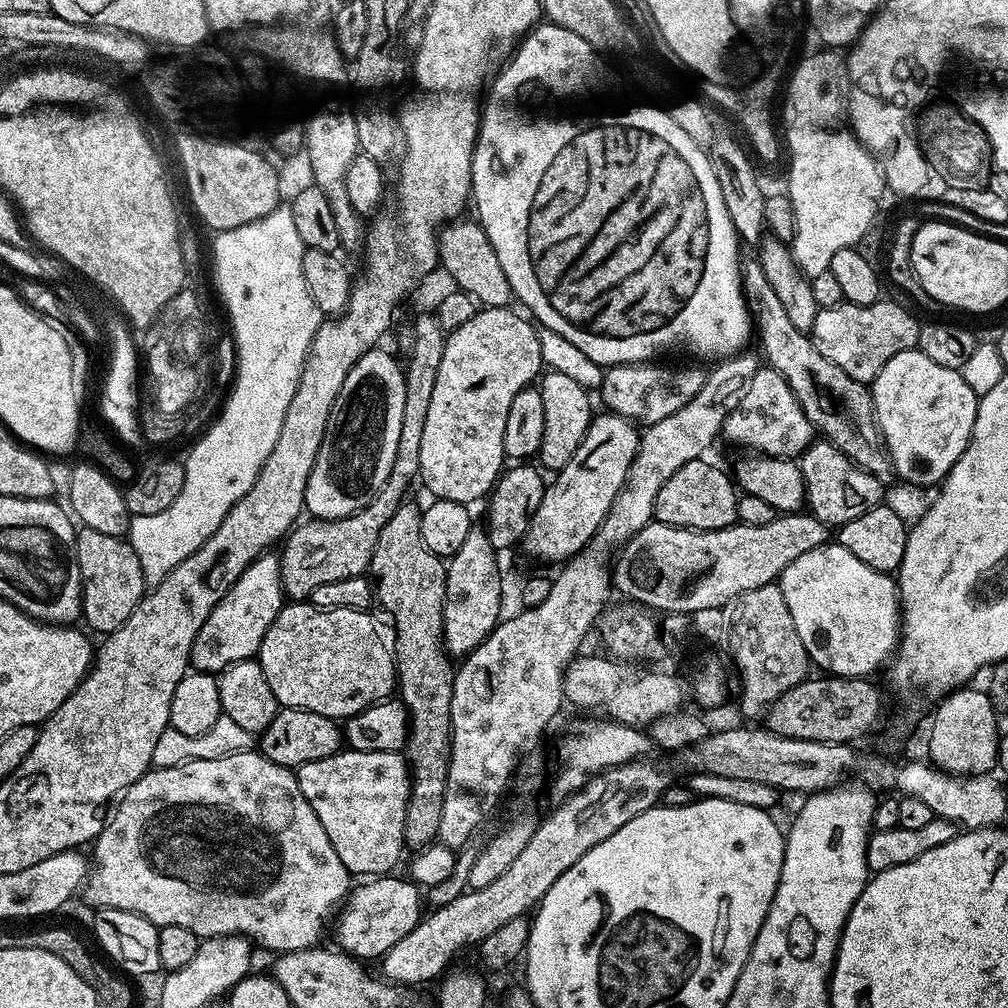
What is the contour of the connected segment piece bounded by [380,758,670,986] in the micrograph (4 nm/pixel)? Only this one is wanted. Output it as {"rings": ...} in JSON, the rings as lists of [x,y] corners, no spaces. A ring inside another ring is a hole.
{"rings":[[[645,758],[614,766],[592,777],[573,796],[563,797],[557,803],[560,805],[536,824],[530,842],[526,842],[526,850],[514,858],[514,863],[499,878],[490,882],[490,886],[465,890],[446,906],[432,908],[429,916],[427,913],[418,926],[401,942],[396,942],[381,959],[381,975],[400,986],[435,981],[445,975],[455,952],[462,951],[467,944],[479,946],[487,936],[494,934],[494,930],[506,926],[506,922],[514,922],[514,918],[531,913],[550,886],[554,886],[582,854],[594,850],[598,842],[622,830],[622,826],[638,818],[638,814],[661,803],[670,777],[652,762]]]}

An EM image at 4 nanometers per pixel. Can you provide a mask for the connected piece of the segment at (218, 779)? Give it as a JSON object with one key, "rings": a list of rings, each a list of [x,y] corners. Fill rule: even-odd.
{"rings":[[[259,751],[239,752],[209,760],[191,760],[169,768],[152,768],[122,793],[116,806],[116,813],[107,817],[104,828],[96,835],[94,847],[91,849],[93,852],[90,852],[94,863],[82,889],[82,897],[84,896],[85,902],[92,910],[126,910],[146,918],[160,928],[186,926],[186,930],[201,938],[247,936],[259,947],[261,944],[262,947],[269,948],[272,954],[279,954],[317,947],[321,943],[320,935],[324,932],[324,923],[333,919],[334,913],[345,903],[350,891],[350,873],[346,866],[342,866],[342,858],[334,854],[334,846],[330,846],[330,838],[326,838],[326,830],[322,830],[318,814],[314,814],[310,802],[306,802],[298,786],[295,771],[276,765]]]}

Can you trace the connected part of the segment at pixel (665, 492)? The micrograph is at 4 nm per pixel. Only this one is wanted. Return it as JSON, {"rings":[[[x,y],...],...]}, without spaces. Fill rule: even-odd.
{"rings":[[[708,458],[691,460],[682,466],[658,490],[655,519],[662,524],[673,524],[679,528],[725,528],[737,523],[736,501],[738,488],[733,477],[728,476]]]}

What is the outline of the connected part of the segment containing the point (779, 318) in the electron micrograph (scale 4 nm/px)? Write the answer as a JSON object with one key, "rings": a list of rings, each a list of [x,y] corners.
{"rings":[[[745,259],[740,269],[740,283],[744,286],[746,303],[755,327],[760,332],[760,344],[764,347],[767,367],[773,368],[790,386],[794,398],[802,406],[806,418],[810,418],[813,429],[828,443],[832,444],[846,458],[853,460],[858,467],[870,474],[885,477],[889,471],[888,450],[884,447],[884,438],[876,424],[876,411],[872,408],[872,393],[869,385],[859,384],[846,370],[838,370],[834,362],[822,358],[812,345],[809,333],[797,330],[790,323],[786,309],[782,306],[778,294],[774,294],[766,273],[762,271],[759,259]]]}

